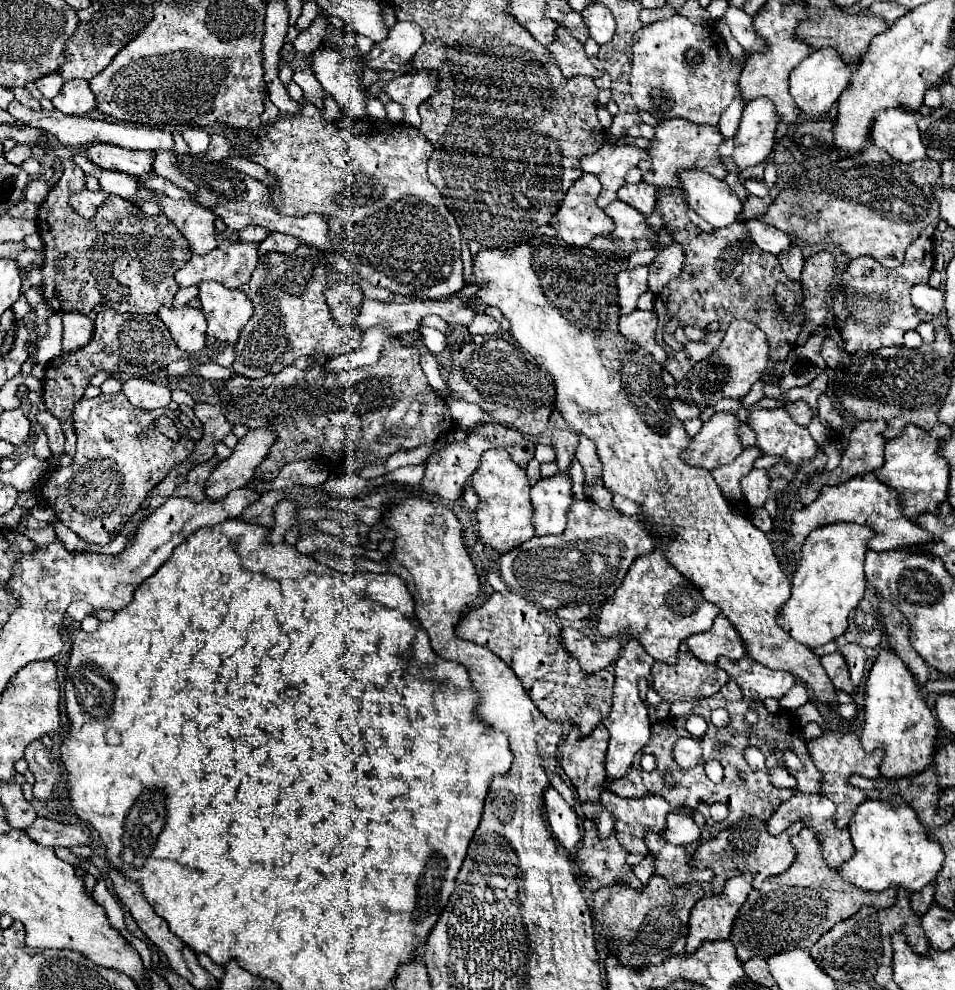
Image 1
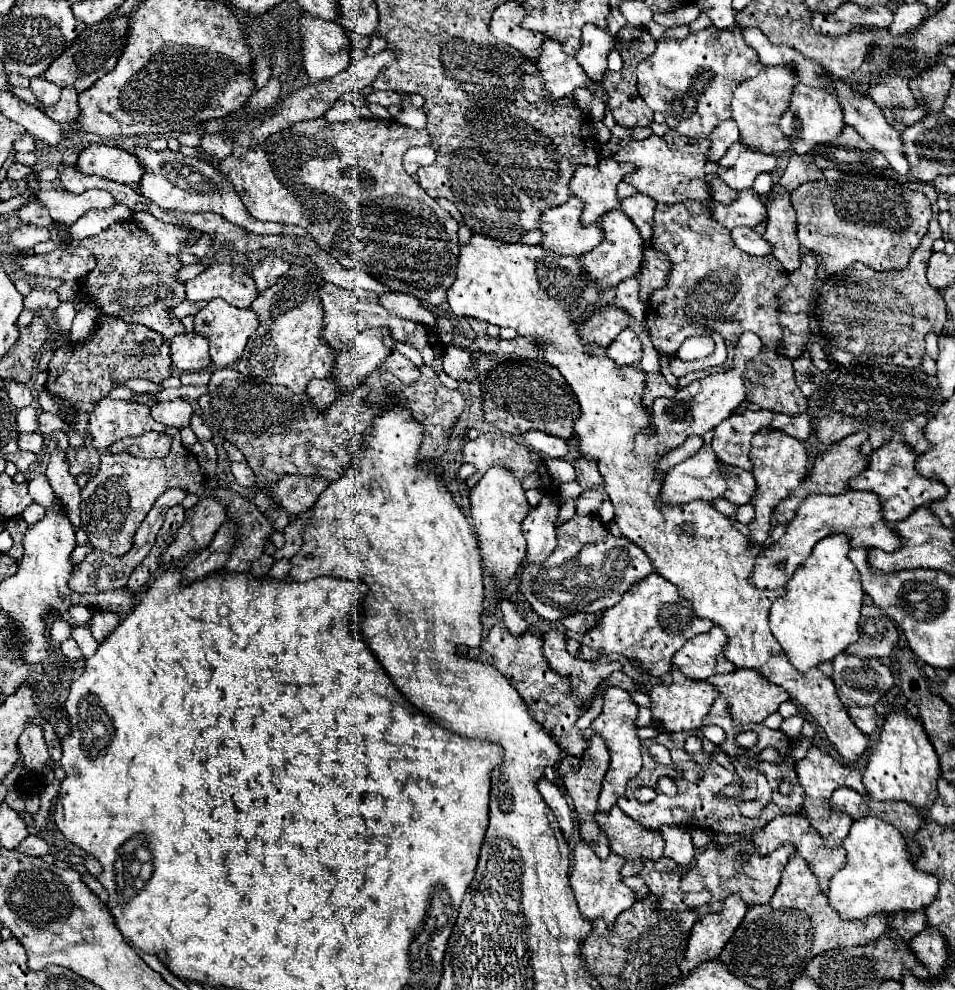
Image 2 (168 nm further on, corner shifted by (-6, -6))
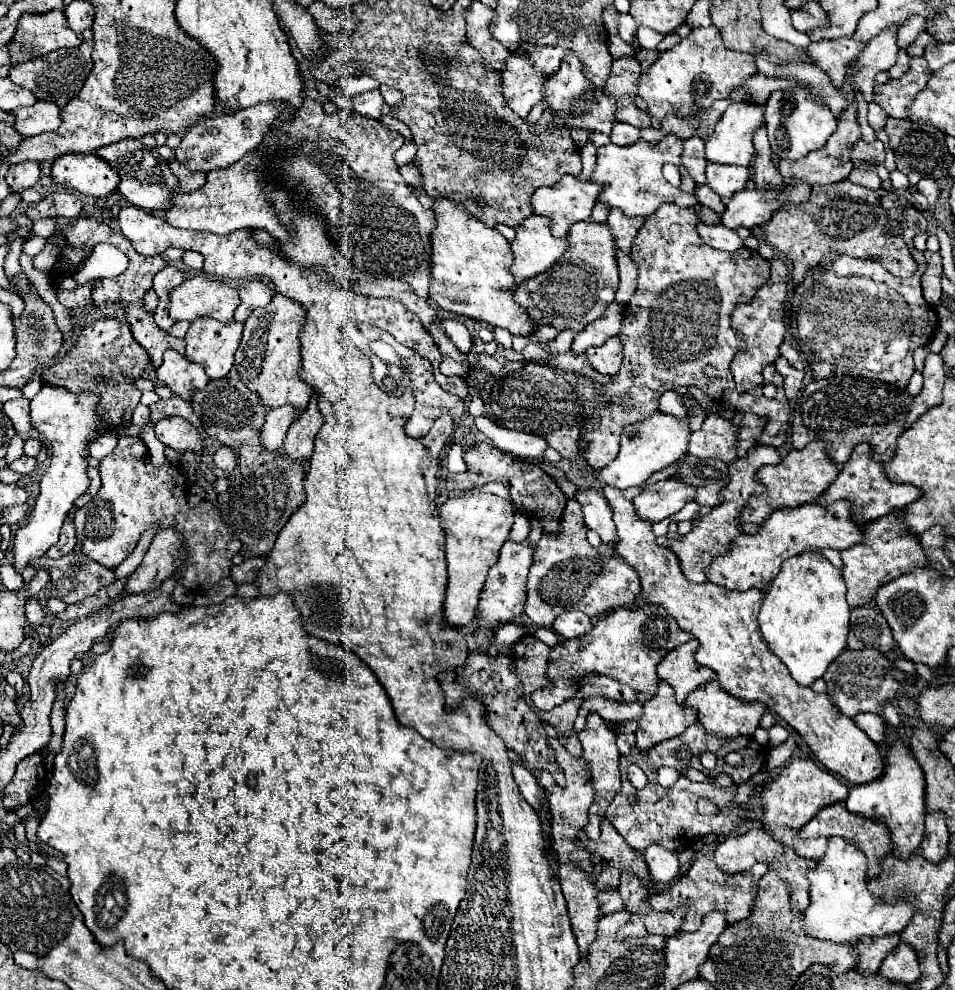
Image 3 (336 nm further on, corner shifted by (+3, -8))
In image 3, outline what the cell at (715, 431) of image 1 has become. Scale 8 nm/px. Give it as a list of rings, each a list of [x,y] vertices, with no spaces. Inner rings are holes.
[[[674,478],[656,482],[648,488],[644,488],[636,498],[634,498],[634,510],[638,518],[648,520],[648,522],[660,522],[678,510],[684,508],[686,502],[694,498],[694,488],[684,486],[684,482],[678,482]]]

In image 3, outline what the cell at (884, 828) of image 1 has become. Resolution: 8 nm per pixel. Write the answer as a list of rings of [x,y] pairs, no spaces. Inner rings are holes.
[[[842,838],[828,840],[826,854],[816,868],[808,870],[806,878],[810,880],[810,906],[804,910],[802,930],[810,938],[848,944],[864,936],[890,936],[902,932],[914,914],[908,902],[882,904],[870,896],[866,890],[866,858],[858,854],[858,846],[850,846]]]

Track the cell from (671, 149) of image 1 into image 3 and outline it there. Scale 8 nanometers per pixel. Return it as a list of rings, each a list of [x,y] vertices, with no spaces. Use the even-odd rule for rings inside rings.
[[[664,136],[654,146],[650,146],[642,140],[632,146],[624,146],[624,148],[616,146],[616,144],[600,146],[598,154],[596,154],[596,168],[594,168],[592,176],[588,178],[590,182],[598,182],[604,186],[602,192],[598,194],[596,202],[600,202],[608,208],[618,208],[628,218],[632,218],[632,216],[646,218],[660,206],[660,202],[678,204],[678,206],[694,206],[696,204],[694,194],[686,194],[662,178],[662,166],[666,162],[680,166],[680,156],[682,156],[682,140],[674,138],[674,136]]]

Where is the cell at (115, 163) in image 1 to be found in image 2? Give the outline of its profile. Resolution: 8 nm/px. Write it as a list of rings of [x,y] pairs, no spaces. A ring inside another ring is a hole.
[[[87,146],[77,160],[77,168],[83,174],[95,174],[121,184],[139,184],[143,176],[143,164],[137,156],[117,146]]]

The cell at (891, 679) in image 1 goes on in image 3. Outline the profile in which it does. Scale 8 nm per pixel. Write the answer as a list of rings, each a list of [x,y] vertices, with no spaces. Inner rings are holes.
[[[896,742],[888,756],[886,756],[886,768],[884,774],[862,786],[854,786],[846,798],[846,808],[848,812],[860,814],[870,820],[884,822],[890,830],[890,840],[892,840],[892,854],[896,858],[910,858],[914,852],[920,848],[920,840],[924,834],[924,816],[926,808],[922,802],[922,772],[918,770],[918,762],[914,762],[914,756],[910,750],[902,744]]]

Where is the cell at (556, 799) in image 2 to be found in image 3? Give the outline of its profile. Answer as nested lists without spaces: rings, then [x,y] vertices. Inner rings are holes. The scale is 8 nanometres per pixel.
[[[512,762],[512,774],[514,774],[514,780],[516,780],[522,796],[526,798],[526,802],[534,810],[540,810],[542,808],[542,790],[538,786],[536,776],[530,770],[522,768],[518,762]]]

